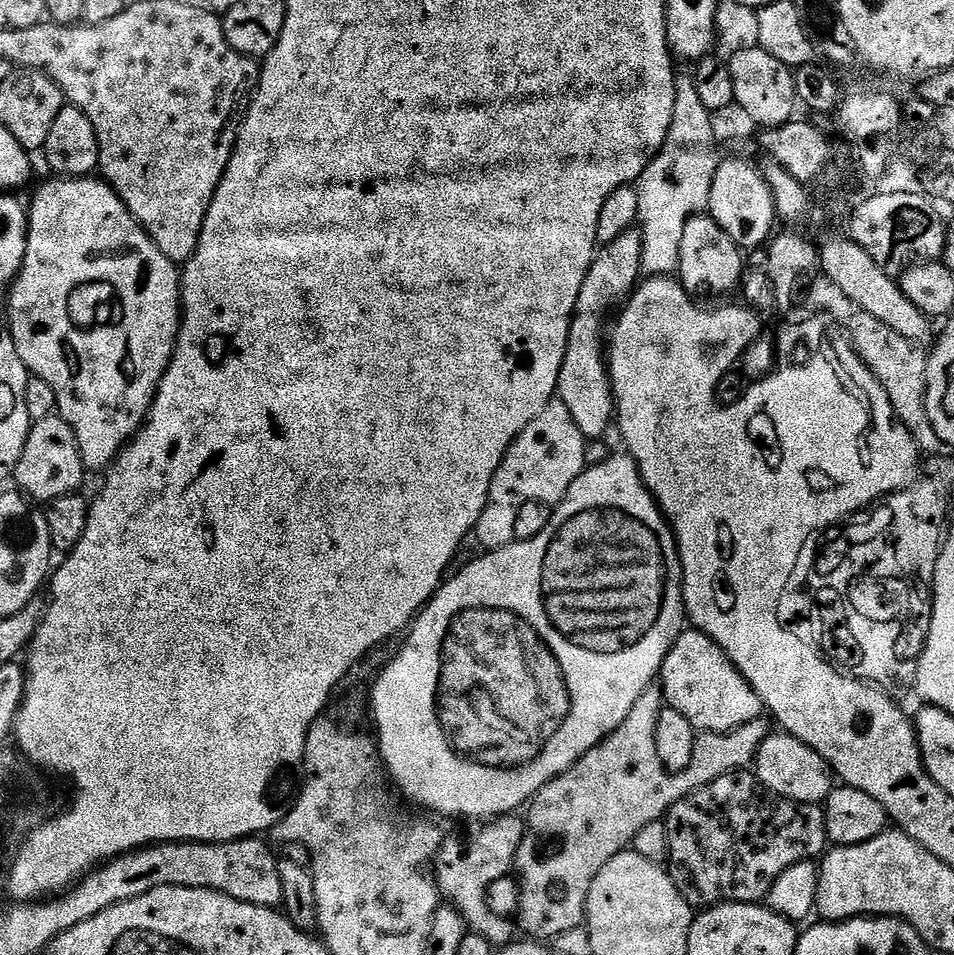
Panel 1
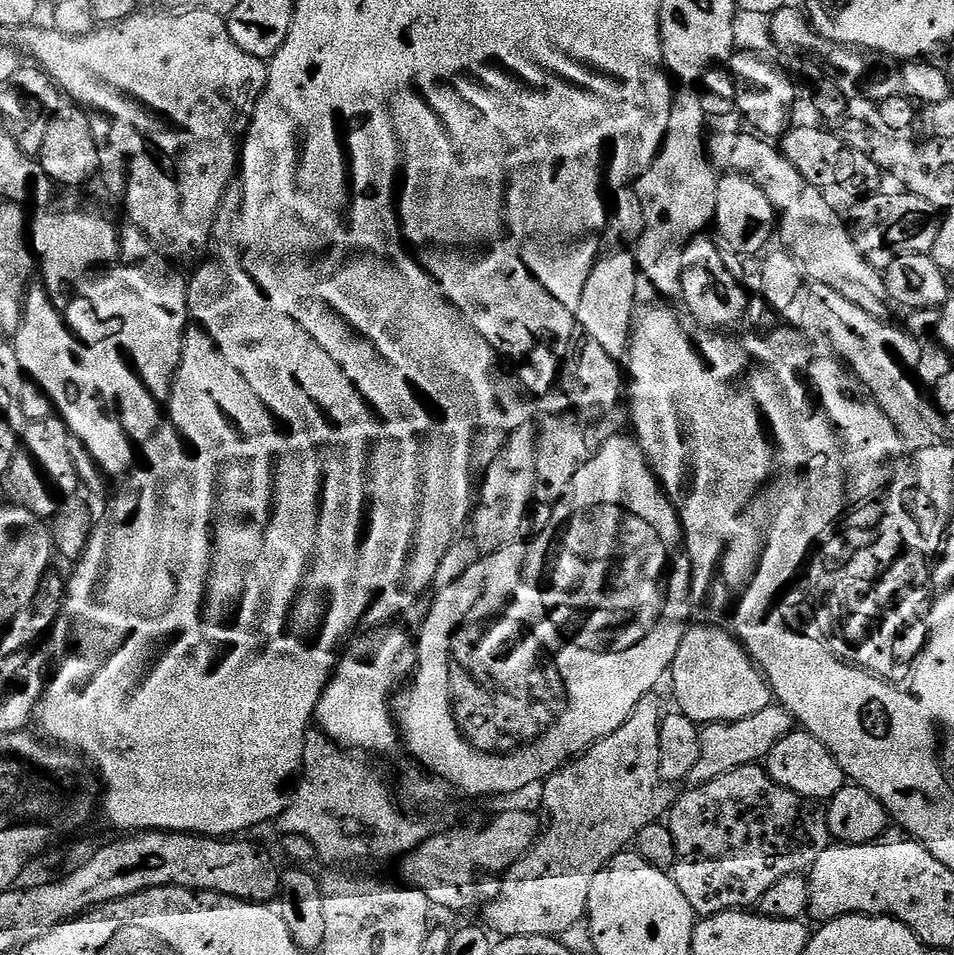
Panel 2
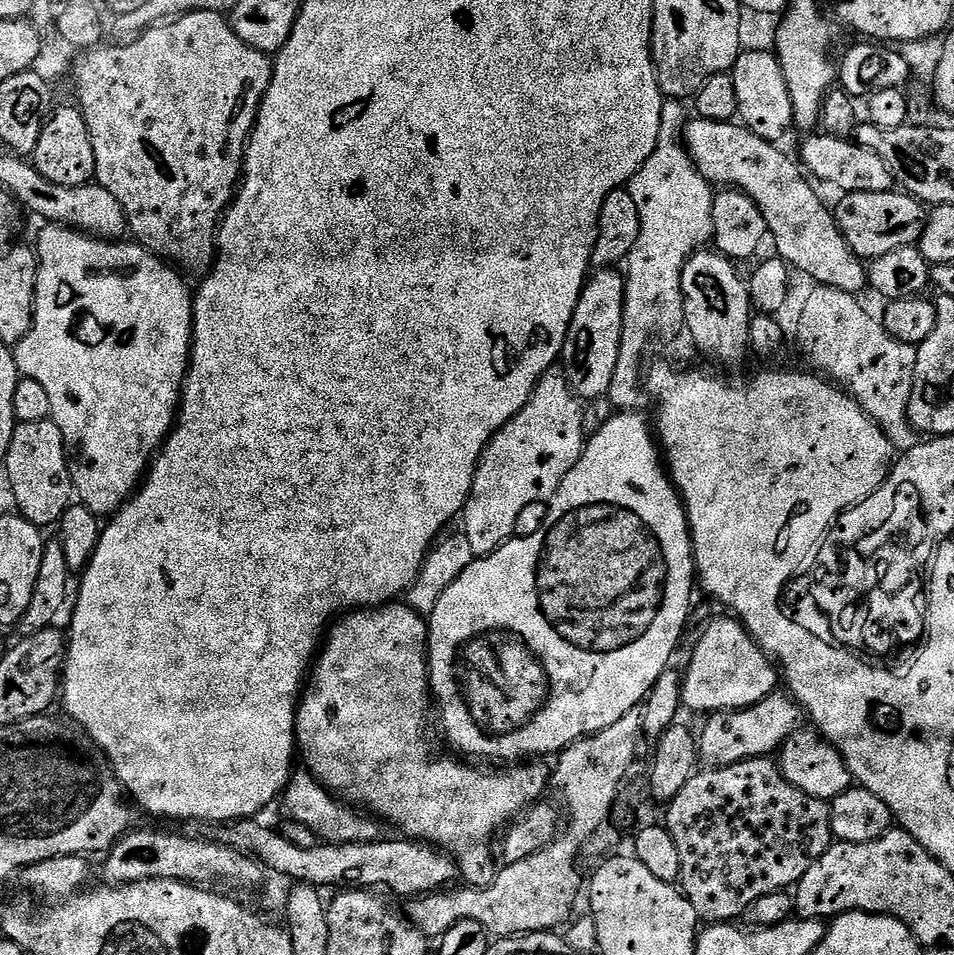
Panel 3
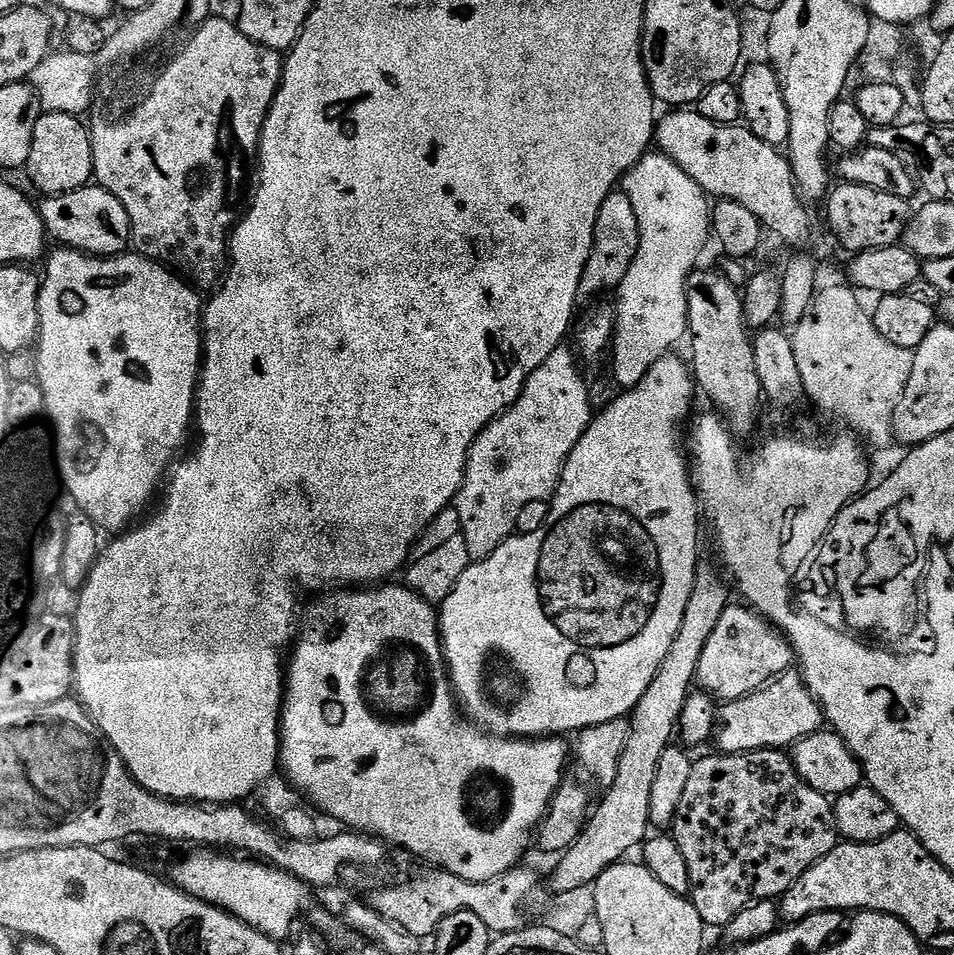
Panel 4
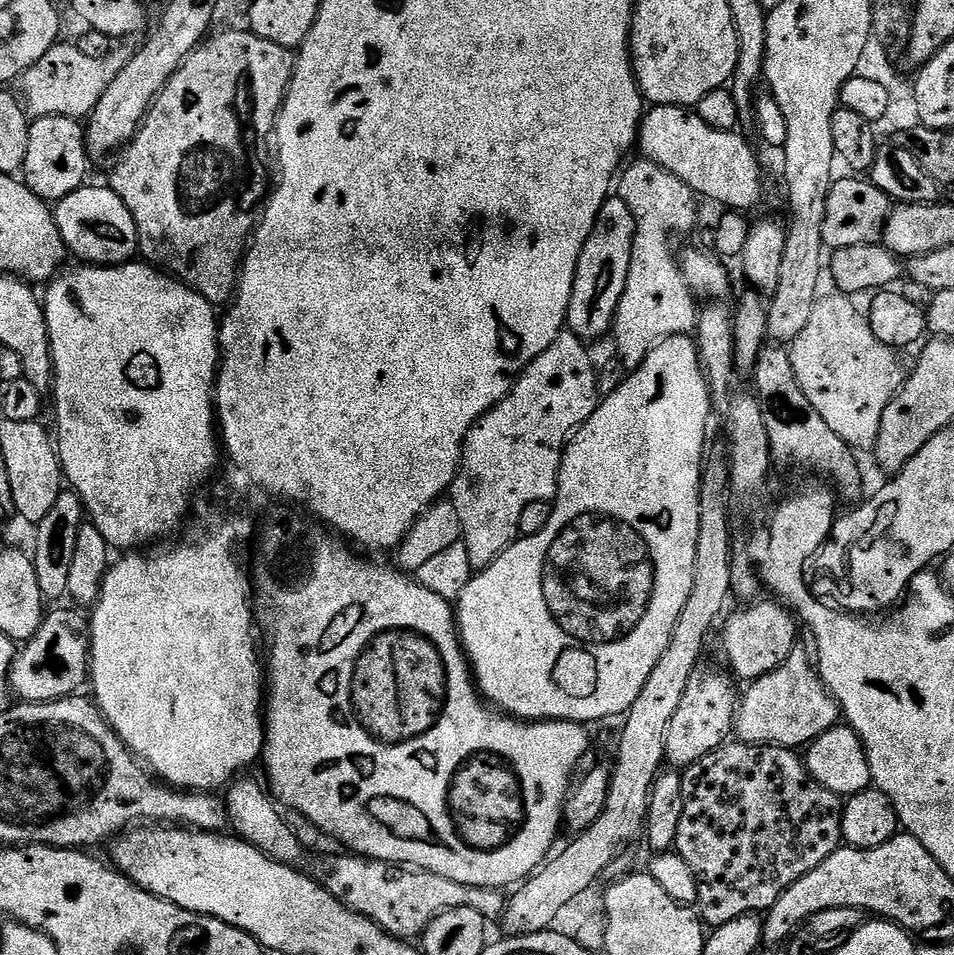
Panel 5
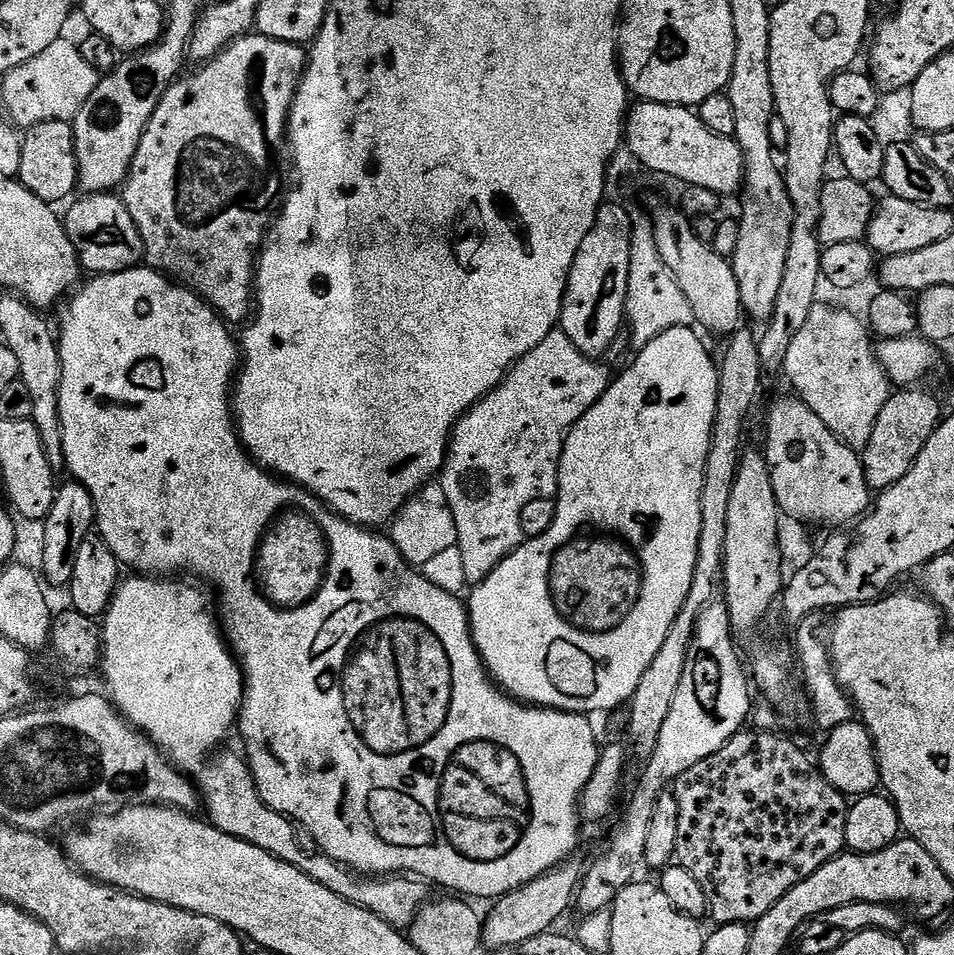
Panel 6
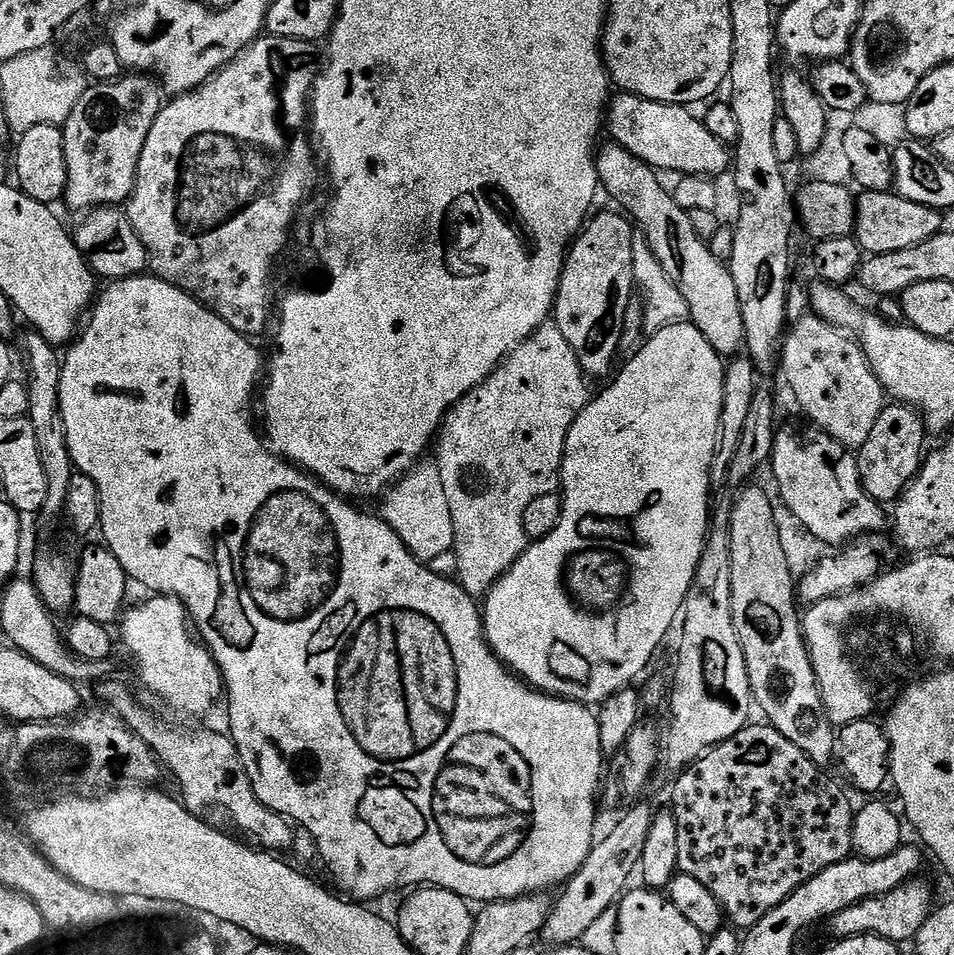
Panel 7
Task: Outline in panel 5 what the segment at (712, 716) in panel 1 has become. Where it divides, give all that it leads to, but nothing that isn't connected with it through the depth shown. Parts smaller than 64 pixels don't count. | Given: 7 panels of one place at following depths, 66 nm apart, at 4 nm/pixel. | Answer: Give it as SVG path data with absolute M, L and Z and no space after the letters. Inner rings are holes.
M771 603L744 606L741 612L734 613L732 617L729 615L723 621L724 633L720 636L720 644L724 647L725 658L728 659L727 667L734 673L737 681L751 682L770 674L778 666L782 666L782 662L786 662L788 652L794 646L793 617L789 609L779 603Z

